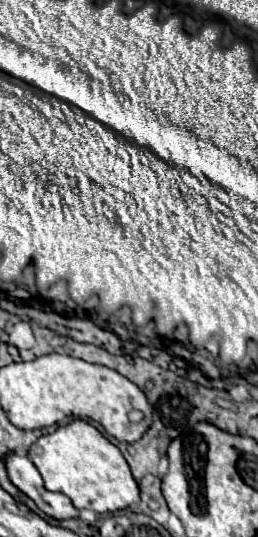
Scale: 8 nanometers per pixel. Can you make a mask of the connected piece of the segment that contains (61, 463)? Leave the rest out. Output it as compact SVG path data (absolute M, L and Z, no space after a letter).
M82 419L42 435L36 439L36 443L32 443L28 455L38 467L44 479L44 487L48 491L60 491L70 497L76 509L86 507L94 513L108 513L126 509L138 501L138 483L134 481L120 449L112 445L94 425Z

